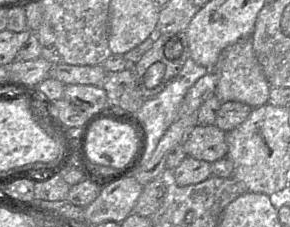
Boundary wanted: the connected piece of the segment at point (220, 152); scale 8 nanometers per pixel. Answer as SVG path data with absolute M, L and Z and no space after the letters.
M196 125L181 144L188 157L212 164L227 156L226 136L216 125Z

